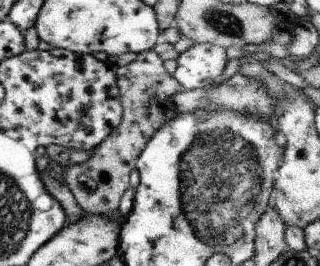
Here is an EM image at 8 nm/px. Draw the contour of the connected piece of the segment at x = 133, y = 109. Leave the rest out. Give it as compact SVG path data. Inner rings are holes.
M149 50L138 53L135 61L126 66L115 66L122 103L121 123L94 148L93 154L85 162L59 165L62 181L85 213L107 216L119 223L124 221L118 207L121 196L130 187L129 173L136 167L137 158L155 132L171 121L171 117L179 115L171 99L185 89L174 75L167 72L163 62L154 50Z

